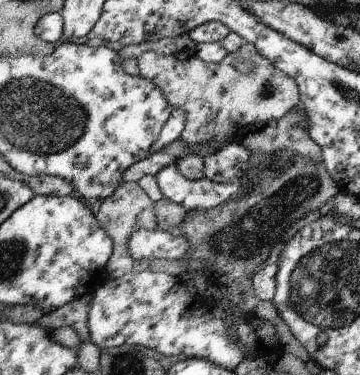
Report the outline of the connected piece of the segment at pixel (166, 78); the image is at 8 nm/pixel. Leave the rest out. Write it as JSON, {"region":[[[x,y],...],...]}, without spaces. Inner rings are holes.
{"region":[[[246,43],[240,50],[228,53],[219,63],[207,63],[193,52],[161,56],[149,51],[137,58],[137,65],[140,76],[153,82],[172,108],[185,110],[185,127],[177,141],[191,147],[193,154],[201,158],[214,153],[227,137],[240,128],[265,127],[301,104],[296,80],[261,55],[253,43]],[[241,59],[248,65],[249,72],[236,70],[235,62]]]}

